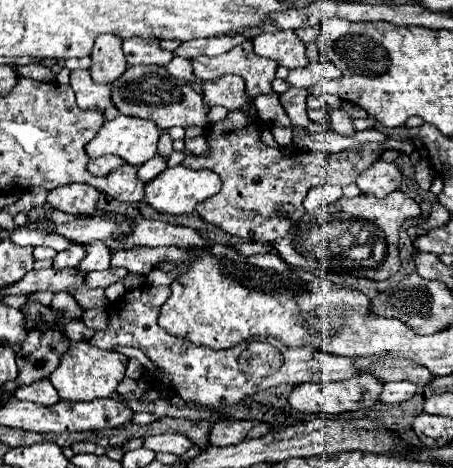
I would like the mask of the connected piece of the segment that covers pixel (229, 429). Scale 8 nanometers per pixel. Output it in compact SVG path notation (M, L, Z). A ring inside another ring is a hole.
M217 420L211 428L211 444L213 446L231 446L239 444L251 432L251 420Z

